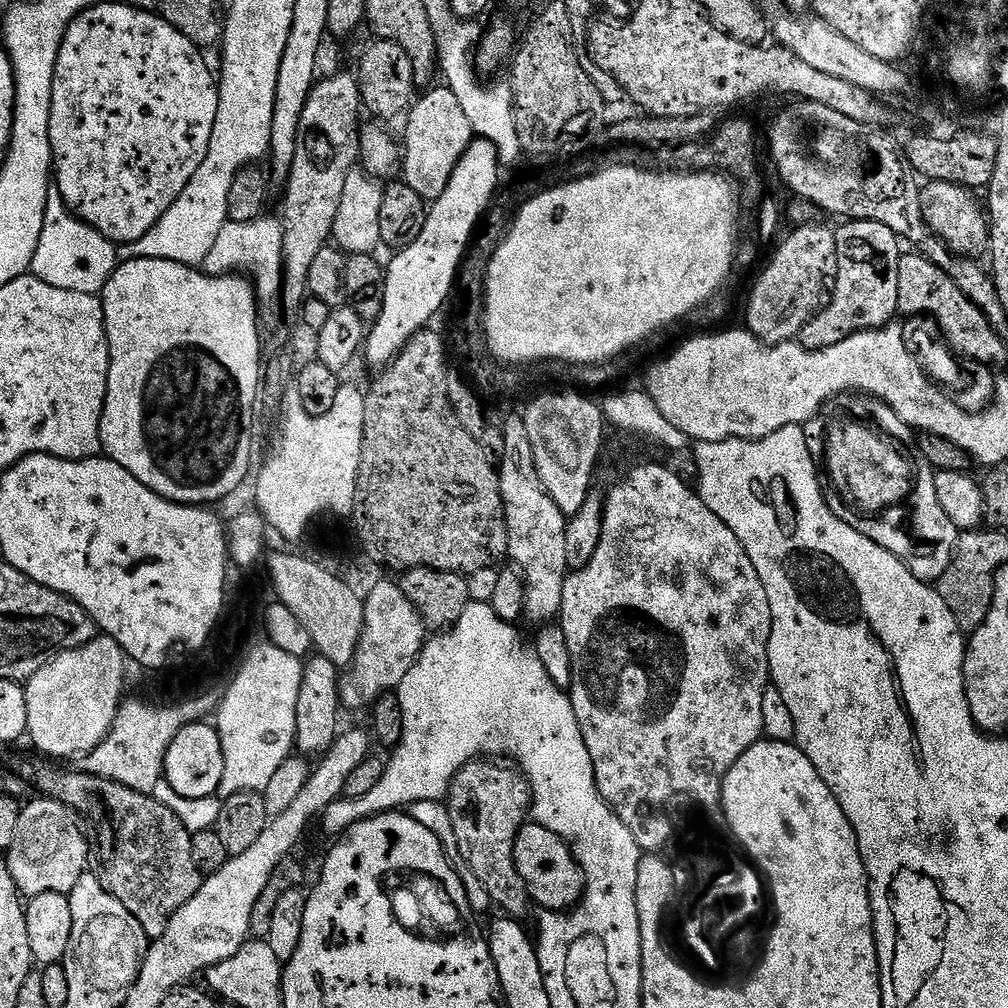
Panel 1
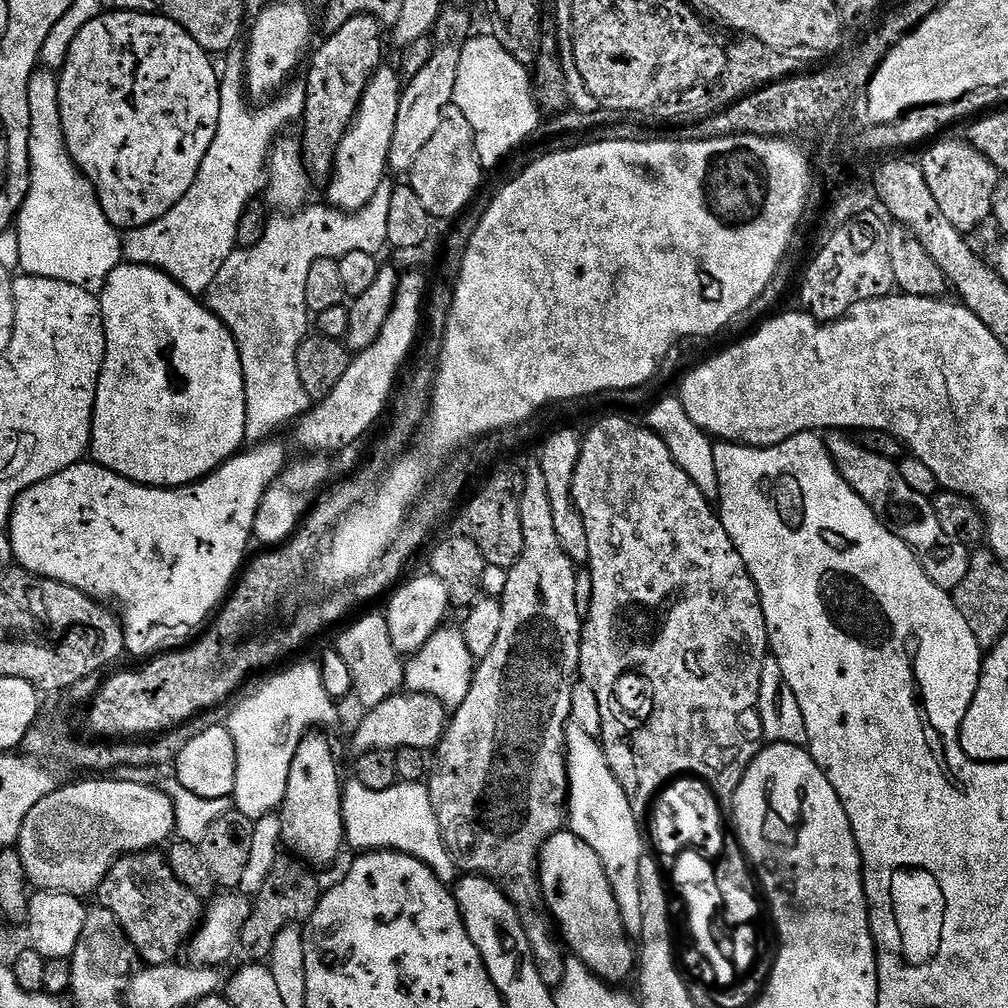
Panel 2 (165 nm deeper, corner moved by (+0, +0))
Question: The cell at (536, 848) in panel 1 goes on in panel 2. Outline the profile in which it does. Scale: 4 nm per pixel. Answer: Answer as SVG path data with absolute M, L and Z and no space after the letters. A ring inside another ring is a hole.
M561 830L556 832L546 843L542 846L540 851L540 885L542 886L542 894L544 895L544 905L548 907L548 913L553 918L553 921L558 929L559 935L562 937L563 943L566 945L567 951L571 953L577 960L581 960L583 964L587 965L589 969L600 979L608 981L611 985L623 985L623 980L628 975L633 975L634 969L638 964L638 956L628 943L630 937L626 929L624 929L624 915L618 906L618 898L614 898L614 890L610 886L610 878L606 878L606 870L602 866L602 858L598 858L598 854L594 854L594 850L590 850L590 846L586 846L586 842L578 839L571 830Z

